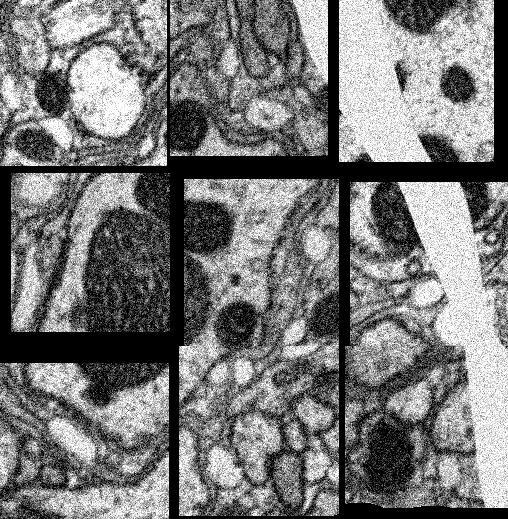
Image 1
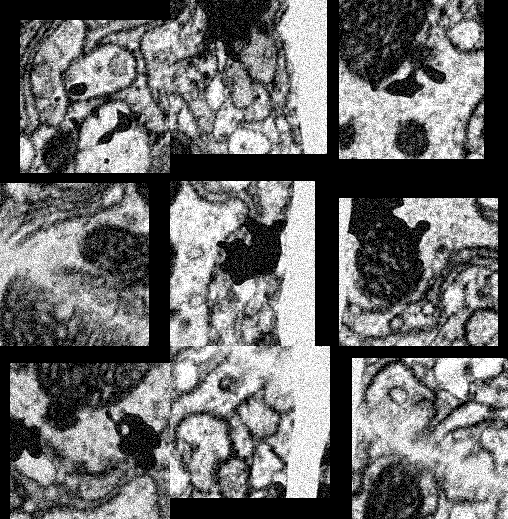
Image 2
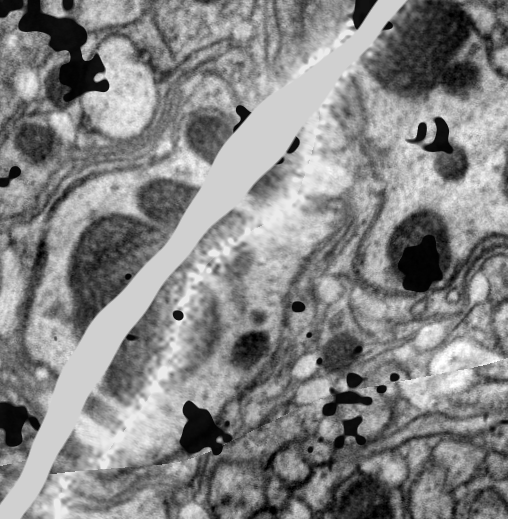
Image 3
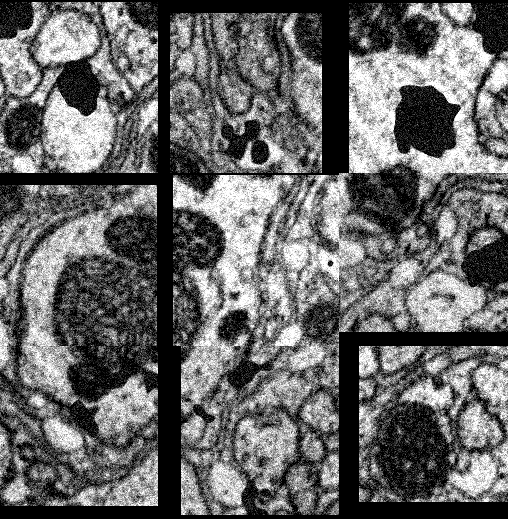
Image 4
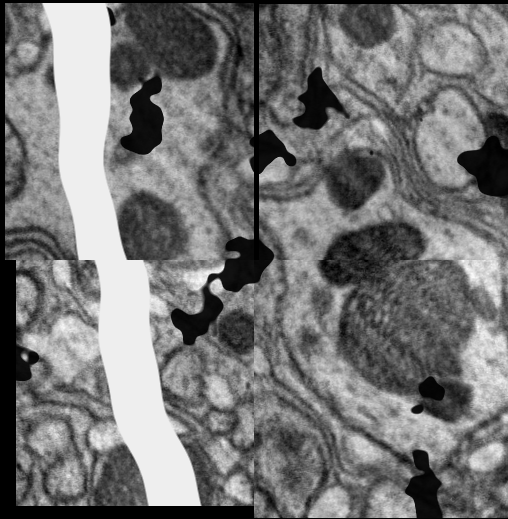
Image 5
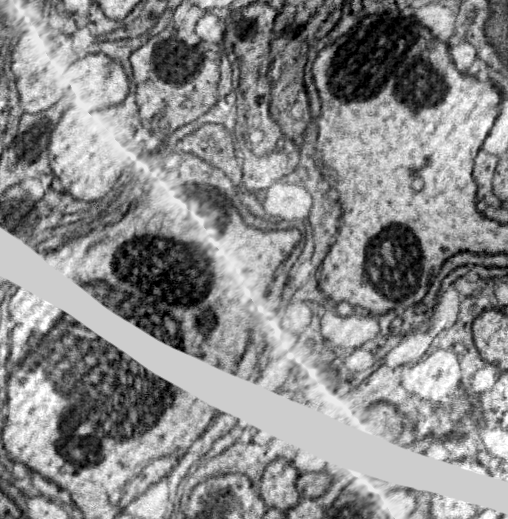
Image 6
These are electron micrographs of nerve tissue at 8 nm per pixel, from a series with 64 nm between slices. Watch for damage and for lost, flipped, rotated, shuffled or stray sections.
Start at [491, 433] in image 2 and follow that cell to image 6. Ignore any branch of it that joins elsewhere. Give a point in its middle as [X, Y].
[453, 508]

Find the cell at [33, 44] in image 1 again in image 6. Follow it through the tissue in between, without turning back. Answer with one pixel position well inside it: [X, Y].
[40, 86]

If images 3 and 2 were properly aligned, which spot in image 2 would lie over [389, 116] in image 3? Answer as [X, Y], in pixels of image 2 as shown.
[352, 95]

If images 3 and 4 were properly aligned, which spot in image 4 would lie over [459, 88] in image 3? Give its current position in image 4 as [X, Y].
[416, 46]

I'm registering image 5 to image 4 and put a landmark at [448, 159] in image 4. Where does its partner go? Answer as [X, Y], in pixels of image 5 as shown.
[57, 201]

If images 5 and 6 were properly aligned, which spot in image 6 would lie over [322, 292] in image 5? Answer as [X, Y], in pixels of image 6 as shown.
[204, 313]

